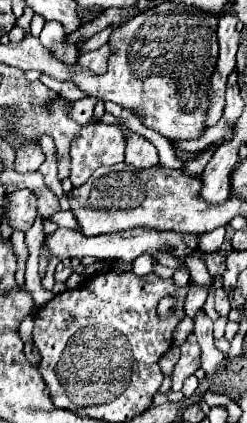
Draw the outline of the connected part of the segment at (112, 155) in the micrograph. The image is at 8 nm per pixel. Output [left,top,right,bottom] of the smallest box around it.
[71,119,133,187]

